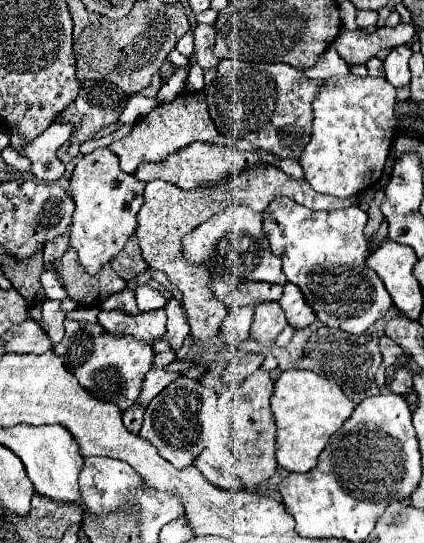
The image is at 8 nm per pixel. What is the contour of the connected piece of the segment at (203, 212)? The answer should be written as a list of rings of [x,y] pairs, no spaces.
[[[258,166],[249,170],[235,171],[233,176],[227,176],[221,184],[217,186],[201,186],[193,196],[181,196],[181,200],[161,200],[161,204],[143,204],[137,216],[137,238],[141,244],[141,254],[145,262],[167,274],[169,282],[181,290],[183,294],[183,308],[187,310],[189,322],[191,322],[191,336],[197,340],[207,340],[217,334],[219,324],[227,316],[227,308],[223,302],[215,298],[211,288],[207,286],[209,282],[209,272],[205,264],[197,264],[197,268],[191,268],[191,264],[183,256],[183,246],[181,240],[195,230],[195,226],[201,226],[205,220],[209,220],[214,214],[222,212],[227,206],[239,203],[251,208],[253,212],[261,214],[267,204],[275,196],[289,196],[291,200],[311,208],[311,210],[337,210],[337,208],[347,208],[353,206],[353,198],[335,198],[327,194],[317,194],[305,180],[297,182],[285,172],[273,168],[273,166]]]

